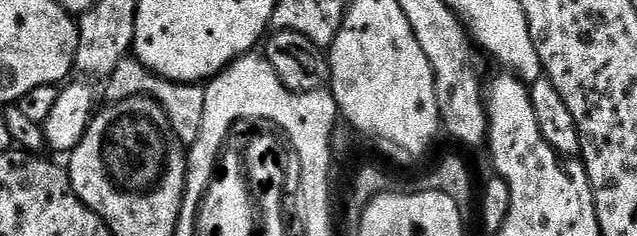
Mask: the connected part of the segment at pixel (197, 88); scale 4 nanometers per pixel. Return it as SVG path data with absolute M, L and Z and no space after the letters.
M132 56L121 60L118 68L114 68L114 72L108 75L106 85L108 87L105 88L104 94L109 103L121 102L127 98L153 98L166 112L172 132L181 146L191 148L198 140L198 132L202 132L202 116L206 112L206 89L203 85L159 78L153 70L148 70Z

